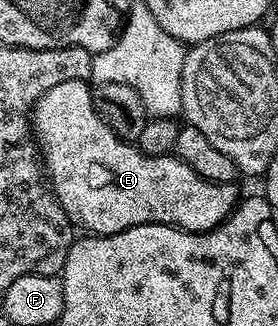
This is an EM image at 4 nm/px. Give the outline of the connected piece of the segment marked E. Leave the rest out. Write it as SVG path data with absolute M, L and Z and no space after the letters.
M81 79L77 81L61 81L61 85L53 85L53 89L49 89L49 93L42 95L35 103L33 108L33 134L41 152L45 178L51 191L55 194L55 200L59 202L61 209L71 218L72 224L76 228L84 227L82 229L84 232L93 235L121 233L125 229L145 225L146 223L166 223L168 227L181 227L184 231L212 231L215 226L230 216L241 199L241 194L239 195L238 186L235 183L214 183L197 173L193 173L193 169L189 169L189 165L182 163L174 154L146 155L144 151L139 150L134 142L124 141L121 137L117 137L117 133L113 133L113 129L109 129L107 122L95 112L95 106L91 100L91 87Z

